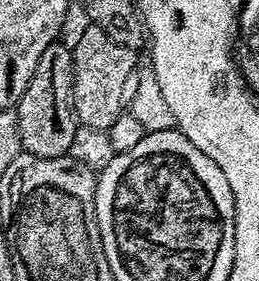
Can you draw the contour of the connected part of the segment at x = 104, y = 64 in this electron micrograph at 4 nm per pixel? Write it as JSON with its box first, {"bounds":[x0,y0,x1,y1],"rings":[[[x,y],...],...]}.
{"bounds":[72,24,140,131],"rings":[[[93,24],[87,25],[87,30],[83,32],[78,38],[78,43],[73,43],[72,53],[74,56],[74,115],[78,117],[79,123],[88,128],[96,128],[97,130],[109,131],[110,125],[115,122],[120,115],[124,113],[124,107],[127,105],[128,96],[133,95],[134,86],[138,82],[138,76],[140,73],[140,67],[138,67],[138,54],[133,49],[125,47],[124,44],[118,44],[114,40],[110,39],[104,31],[98,26]]]}

